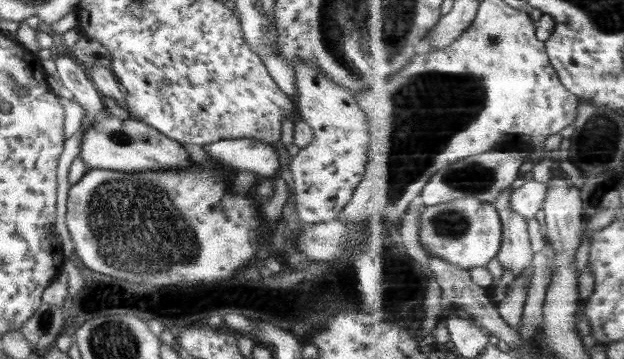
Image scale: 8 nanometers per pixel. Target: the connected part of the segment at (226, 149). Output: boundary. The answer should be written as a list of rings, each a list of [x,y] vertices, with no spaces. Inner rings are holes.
[[[234,138],[216,141],[204,145],[203,148],[212,156],[211,160],[232,170],[248,170],[266,178],[281,173],[276,147],[260,140]]]

